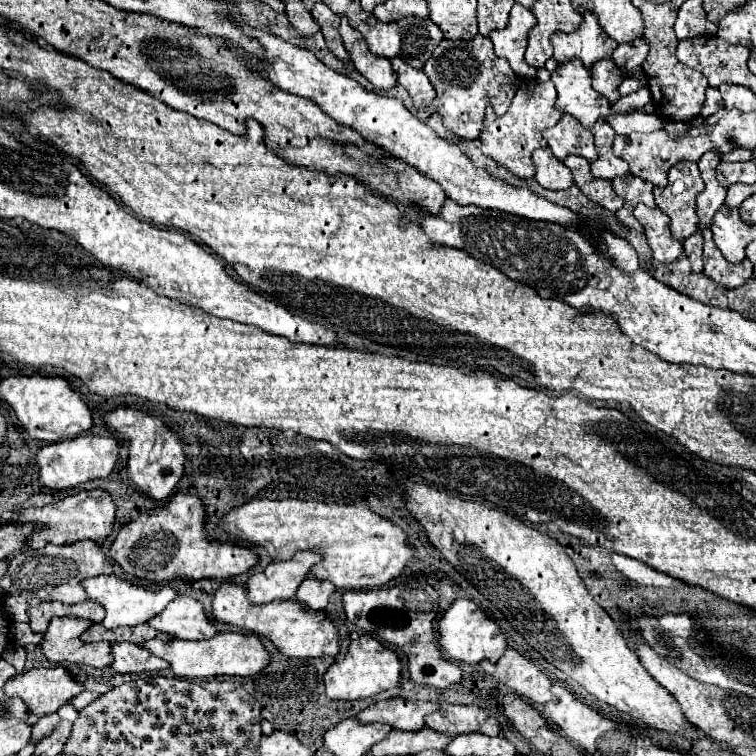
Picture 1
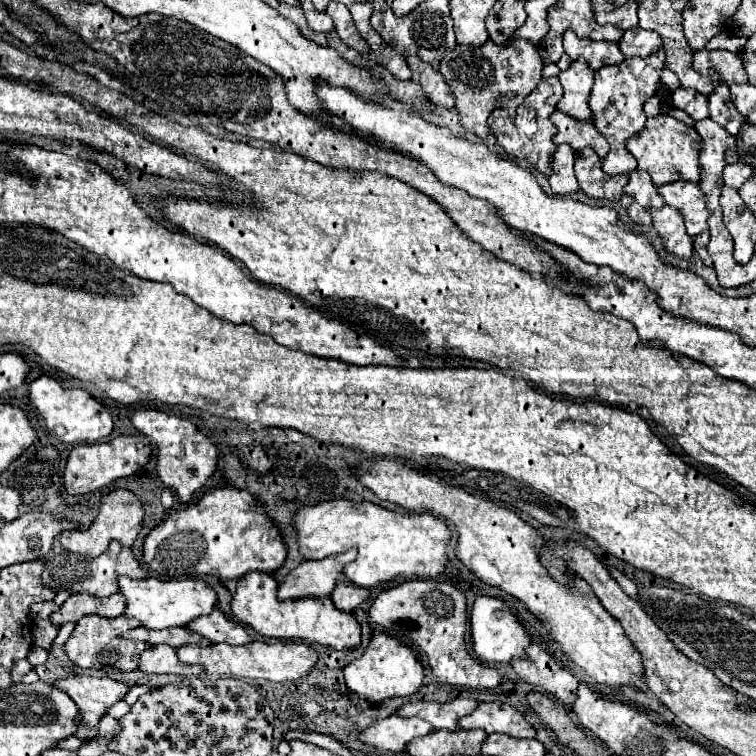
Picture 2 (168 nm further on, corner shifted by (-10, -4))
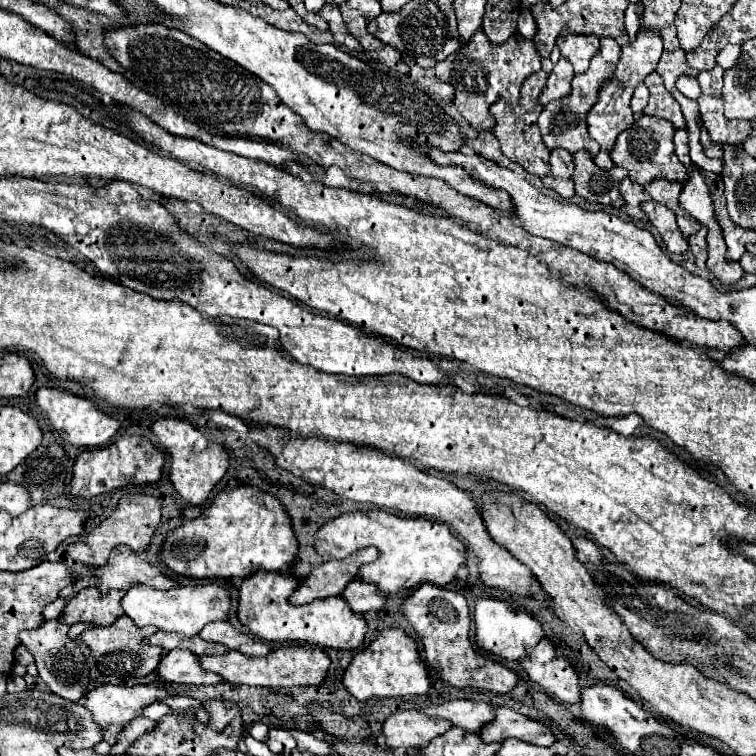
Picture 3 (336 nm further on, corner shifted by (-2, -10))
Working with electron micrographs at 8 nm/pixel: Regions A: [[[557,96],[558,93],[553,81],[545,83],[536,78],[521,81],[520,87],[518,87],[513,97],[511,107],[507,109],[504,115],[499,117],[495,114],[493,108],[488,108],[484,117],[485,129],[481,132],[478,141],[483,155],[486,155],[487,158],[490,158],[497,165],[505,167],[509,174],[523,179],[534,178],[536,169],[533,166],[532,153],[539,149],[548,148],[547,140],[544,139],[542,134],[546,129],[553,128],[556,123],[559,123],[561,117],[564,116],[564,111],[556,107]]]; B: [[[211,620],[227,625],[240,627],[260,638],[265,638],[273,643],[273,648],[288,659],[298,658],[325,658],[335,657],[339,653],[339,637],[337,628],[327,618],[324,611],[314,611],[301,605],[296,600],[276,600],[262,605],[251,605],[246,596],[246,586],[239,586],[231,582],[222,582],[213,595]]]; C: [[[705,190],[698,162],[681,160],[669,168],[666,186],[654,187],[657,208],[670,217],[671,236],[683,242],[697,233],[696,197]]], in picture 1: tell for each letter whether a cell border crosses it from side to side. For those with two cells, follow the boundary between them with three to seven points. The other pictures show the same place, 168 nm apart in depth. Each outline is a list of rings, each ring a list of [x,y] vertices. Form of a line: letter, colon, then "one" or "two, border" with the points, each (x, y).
A: one
B: one
C: one

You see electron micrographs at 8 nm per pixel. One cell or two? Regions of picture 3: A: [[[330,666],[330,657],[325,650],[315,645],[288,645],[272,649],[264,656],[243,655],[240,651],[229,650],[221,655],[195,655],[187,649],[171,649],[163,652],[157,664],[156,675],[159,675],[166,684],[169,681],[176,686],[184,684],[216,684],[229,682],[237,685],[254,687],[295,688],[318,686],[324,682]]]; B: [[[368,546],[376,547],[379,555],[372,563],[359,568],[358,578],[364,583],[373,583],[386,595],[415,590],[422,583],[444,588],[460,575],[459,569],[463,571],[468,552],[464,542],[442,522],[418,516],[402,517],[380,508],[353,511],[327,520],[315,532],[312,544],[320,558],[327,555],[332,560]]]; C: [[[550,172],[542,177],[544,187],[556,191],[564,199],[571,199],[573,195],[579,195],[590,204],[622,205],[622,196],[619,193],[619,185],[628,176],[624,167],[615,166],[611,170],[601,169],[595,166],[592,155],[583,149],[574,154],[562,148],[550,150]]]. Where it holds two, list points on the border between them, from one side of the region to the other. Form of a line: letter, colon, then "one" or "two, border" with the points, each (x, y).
A: two, border (198, 656), (198, 662), (207, 670), (214, 672), (222, 681)
B: one
C: two, border (573, 154), (572, 181), (573, 190), (576, 193)

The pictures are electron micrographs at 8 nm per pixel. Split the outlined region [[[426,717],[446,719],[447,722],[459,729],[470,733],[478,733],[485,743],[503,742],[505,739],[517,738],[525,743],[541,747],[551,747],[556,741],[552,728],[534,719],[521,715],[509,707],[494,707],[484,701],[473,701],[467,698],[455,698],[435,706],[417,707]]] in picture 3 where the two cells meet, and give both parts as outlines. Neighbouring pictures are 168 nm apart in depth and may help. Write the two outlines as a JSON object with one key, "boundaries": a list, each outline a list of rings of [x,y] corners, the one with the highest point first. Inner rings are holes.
{"boundaries":[[[[455,698],[441,705],[425,705],[417,709],[426,717],[446,719],[451,726],[470,733],[478,733],[495,717],[494,706],[490,703],[467,698]]],[[[494,707],[495,717],[479,730],[478,735],[485,743],[503,742],[517,738],[525,743],[551,747],[556,741],[552,728],[534,719],[521,715],[509,707]]]]}

